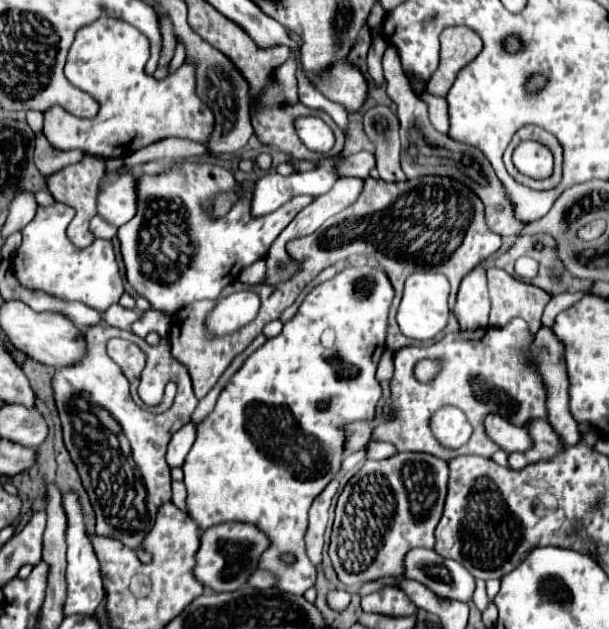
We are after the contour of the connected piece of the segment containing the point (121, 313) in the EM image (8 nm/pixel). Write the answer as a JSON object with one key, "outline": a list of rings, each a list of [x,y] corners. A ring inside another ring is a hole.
{"outline":[[[113,304],[109,306],[105,312],[101,312],[101,320],[107,324],[107,326],[113,326],[113,328],[123,328],[127,330],[135,320],[139,318],[139,314],[135,310],[127,310],[119,304]]]}

